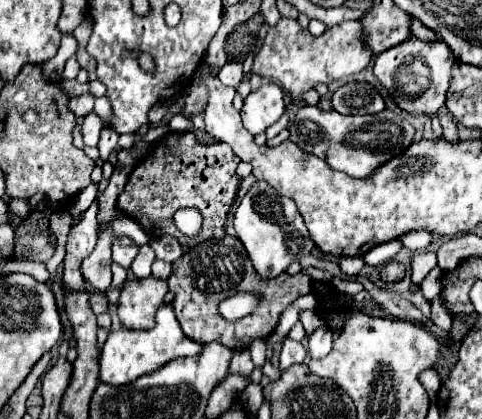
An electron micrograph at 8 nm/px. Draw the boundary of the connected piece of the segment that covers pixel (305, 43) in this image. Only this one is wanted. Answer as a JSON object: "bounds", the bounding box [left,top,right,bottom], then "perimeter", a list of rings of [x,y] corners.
{"bounds":[251,19,373,103],"perimeter":[[[279,19],[273,25],[265,41],[255,55],[251,73],[265,77],[283,87],[283,91],[293,99],[293,103],[303,103],[303,93],[315,89],[317,83],[331,83],[343,77],[361,73],[373,59],[373,53],[363,43],[363,27],[359,21],[345,21],[327,27],[323,35],[313,37],[307,29],[301,29],[295,19]]]}

